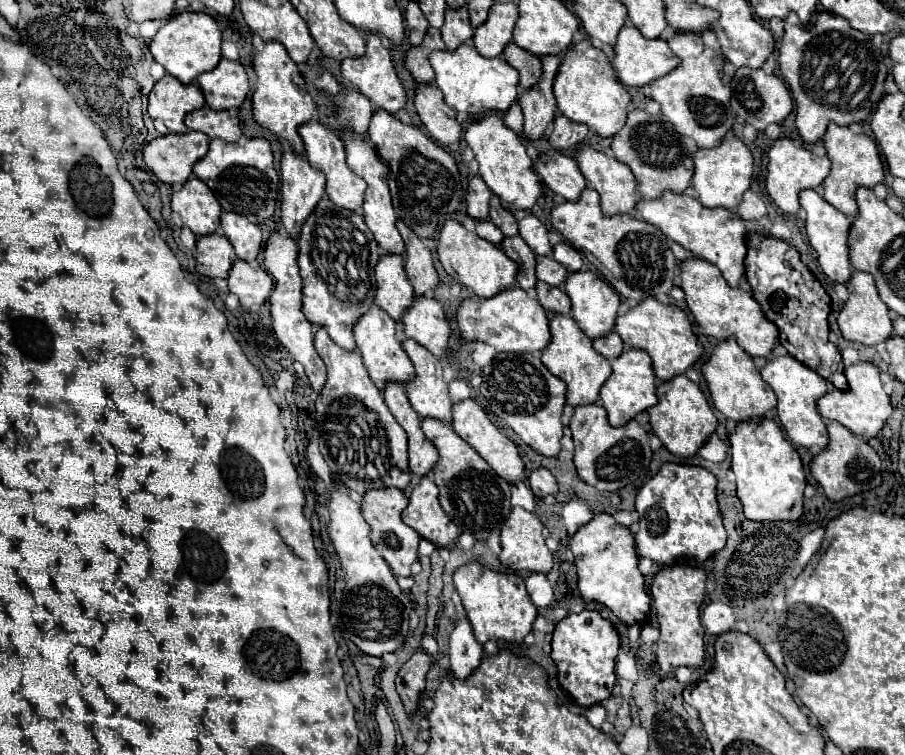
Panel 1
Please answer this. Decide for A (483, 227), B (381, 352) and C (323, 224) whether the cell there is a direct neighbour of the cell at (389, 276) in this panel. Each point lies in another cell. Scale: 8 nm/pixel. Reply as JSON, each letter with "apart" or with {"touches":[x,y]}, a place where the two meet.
{"A":"apart","B":{"touches":[385,311]},"C":{"touches":[375,278]}}

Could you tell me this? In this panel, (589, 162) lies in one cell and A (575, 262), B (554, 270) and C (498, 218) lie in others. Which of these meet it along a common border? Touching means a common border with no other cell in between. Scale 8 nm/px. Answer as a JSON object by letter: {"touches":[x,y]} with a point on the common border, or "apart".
{"A":"apart","B":"apart","C":"apart"}

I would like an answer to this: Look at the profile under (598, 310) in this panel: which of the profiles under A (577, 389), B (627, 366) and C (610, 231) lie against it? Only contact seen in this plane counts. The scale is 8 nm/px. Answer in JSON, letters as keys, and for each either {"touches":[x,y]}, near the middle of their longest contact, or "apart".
{"A":{"touches":[579,327]},"B":"apart","C":{"touches":[619,295]}}

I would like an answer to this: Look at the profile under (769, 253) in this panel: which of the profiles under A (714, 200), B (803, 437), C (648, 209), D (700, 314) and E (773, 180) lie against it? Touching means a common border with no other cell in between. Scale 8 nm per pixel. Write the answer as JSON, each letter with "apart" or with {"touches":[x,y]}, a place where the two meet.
{"A":"apart","B":{"touches":[807,366]},"C":{"touches":[746,252]},"D":{"touches":[765,315]},"E":"apart"}

